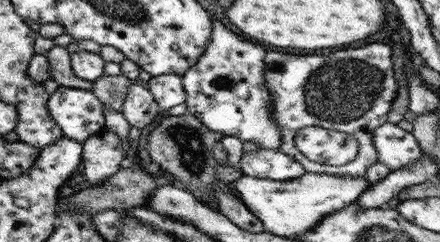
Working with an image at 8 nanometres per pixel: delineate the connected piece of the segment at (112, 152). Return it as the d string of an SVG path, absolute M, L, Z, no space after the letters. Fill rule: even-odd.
M105 126L81 143L82 171L92 186L114 175L124 160L118 136Z

